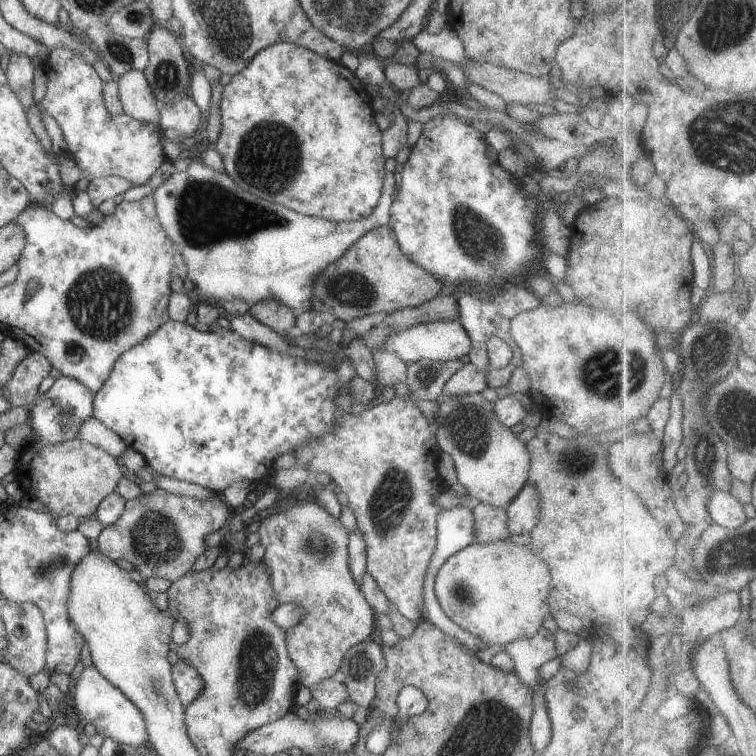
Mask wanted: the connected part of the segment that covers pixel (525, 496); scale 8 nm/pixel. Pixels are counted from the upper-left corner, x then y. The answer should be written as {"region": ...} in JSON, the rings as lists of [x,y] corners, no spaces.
{"region":[[[527,483],[507,506],[507,525],[512,535],[529,533],[539,523],[540,498],[537,486]]]}

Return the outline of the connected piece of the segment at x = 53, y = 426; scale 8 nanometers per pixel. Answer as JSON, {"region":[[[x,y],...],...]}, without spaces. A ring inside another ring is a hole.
{"region":[[[61,376],[54,382],[50,390],[44,394],[38,394],[33,405],[30,407],[29,424],[37,441],[44,444],[59,444],[68,440],[76,439],[80,424],[93,416],[94,392],[88,390],[82,382],[74,378]]]}

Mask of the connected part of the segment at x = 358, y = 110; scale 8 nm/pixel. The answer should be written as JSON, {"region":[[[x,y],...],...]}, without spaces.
{"region":[[[278,42],[268,46],[238,74],[232,75],[232,80],[222,92],[220,98],[220,116],[222,116],[222,130],[213,148],[220,154],[224,171],[240,190],[244,190],[256,198],[264,198],[268,202],[276,202],[284,208],[288,208],[298,214],[316,217],[333,222],[352,222],[360,218],[368,218],[378,204],[383,188],[383,181],[387,171],[385,170],[385,157],[382,154],[382,131],[374,119],[374,111],[371,101],[373,97],[366,86],[340,63],[319,56],[306,48],[293,43]]]}

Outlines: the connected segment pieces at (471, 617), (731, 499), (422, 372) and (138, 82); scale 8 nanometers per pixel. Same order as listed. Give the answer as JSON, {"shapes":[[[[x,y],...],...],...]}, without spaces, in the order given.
{"shapes":[[[[509,539],[491,543],[472,543],[453,554],[440,567],[435,580],[435,595],[444,614],[466,632],[482,639],[486,645],[505,644],[518,639],[529,639],[546,624],[551,608],[547,603],[551,572],[529,545],[519,545]]],[[[718,491],[709,506],[715,522],[729,529],[739,529],[748,520],[744,504],[730,492]]],[[[422,359],[407,365],[405,383],[413,387],[414,398],[436,401],[444,385],[463,367],[460,359],[436,362]]],[[[132,70],[115,79],[118,82],[123,113],[142,123],[160,127],[160,104],[154,98],[143,72]]]]}

